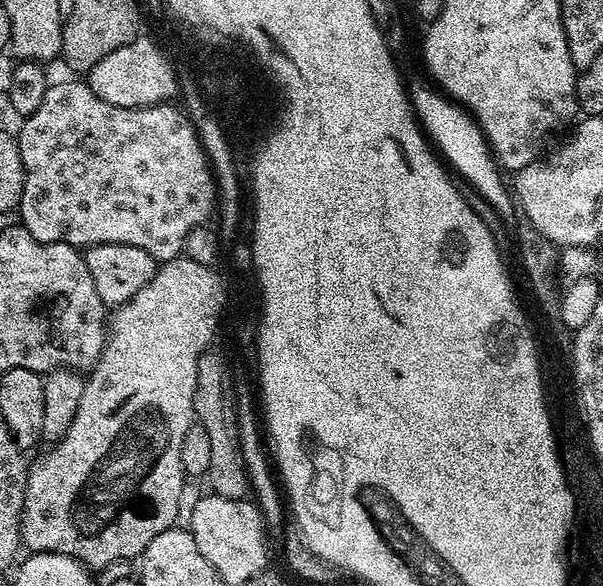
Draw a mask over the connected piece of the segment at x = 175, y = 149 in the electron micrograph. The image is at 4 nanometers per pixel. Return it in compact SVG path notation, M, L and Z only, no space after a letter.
M82 79L73 82L50 85L44 94L35 113L22 121L17 139L21 150L21 162L25 166L25 190L21 190L21 202L17 209L18 219L22 227L33 234L41 242L57 242L58 244L74 244L76 246L90 246L92 244L124 244L137 246L145 250L157 262L175 260L183 252L183 244L194 228L202 228L208 223L207 219L217 208L215 179L208 164L203 146L199 141L194 126L187 119L187 113L175 109L174 103L154 104L148 108L122 108L113 106L97 94Z

